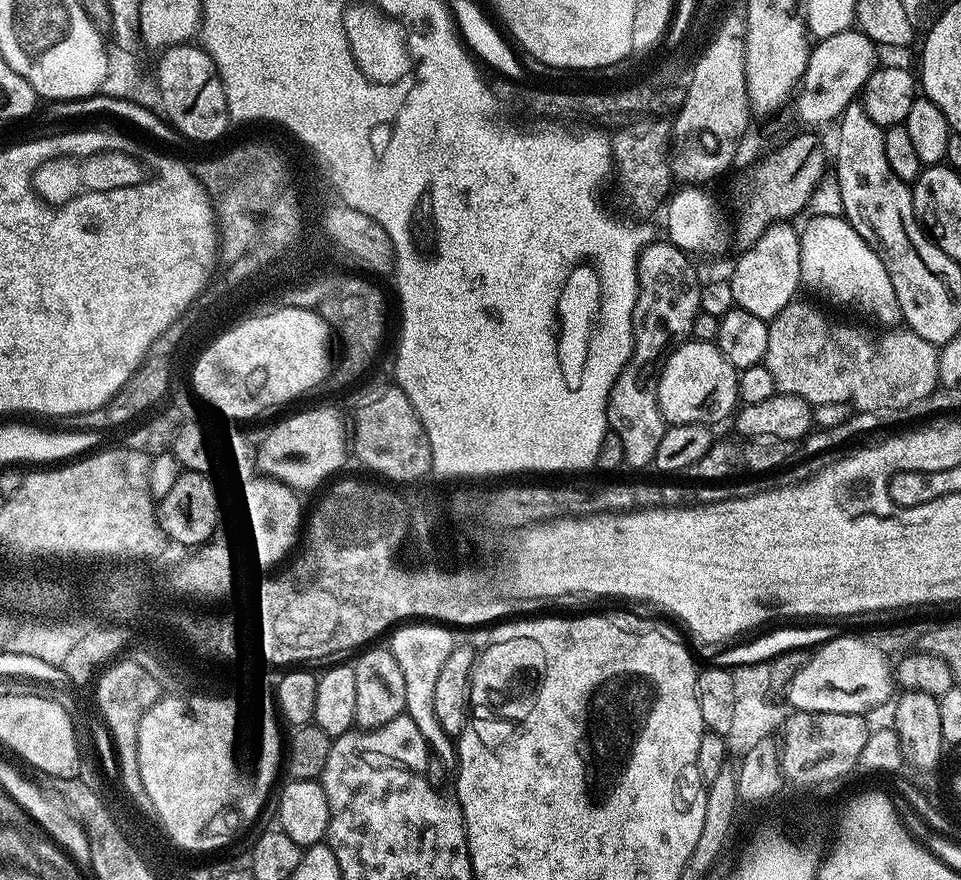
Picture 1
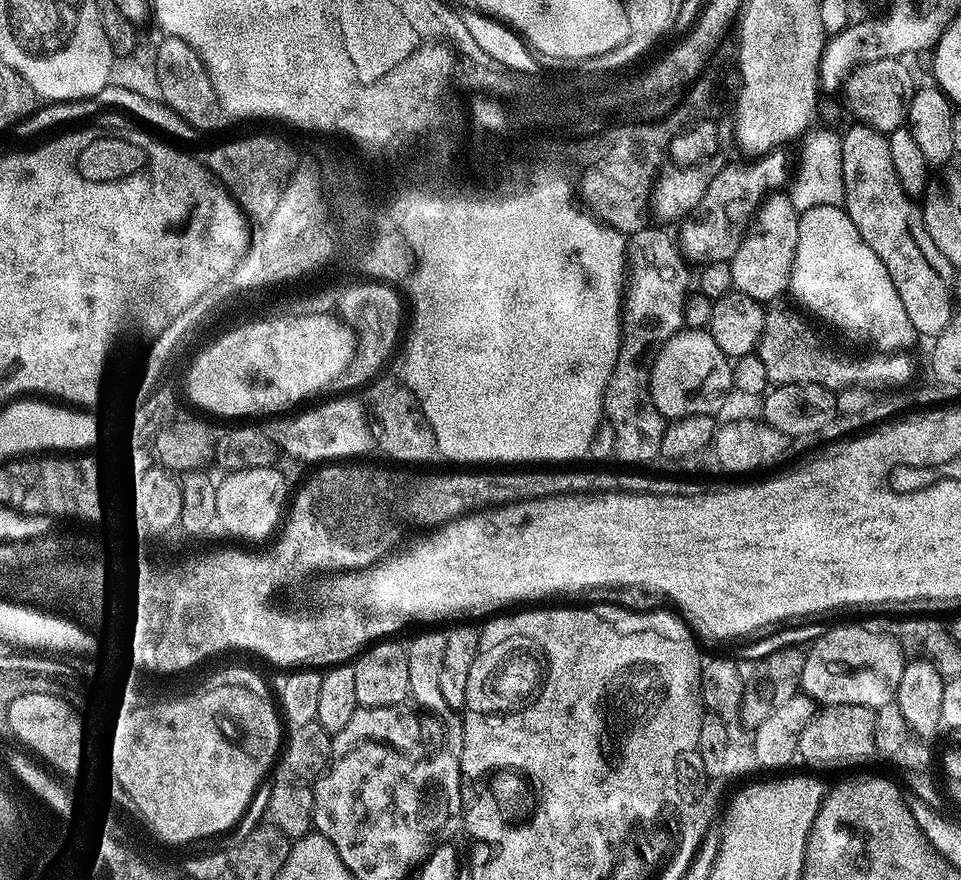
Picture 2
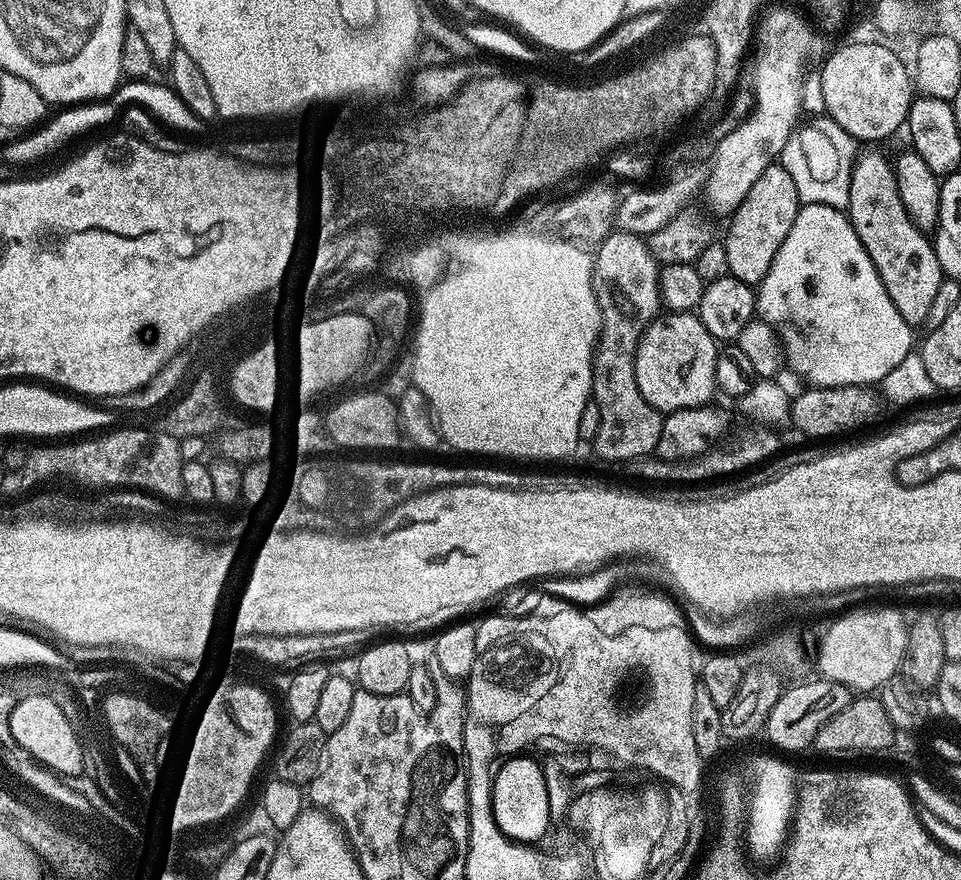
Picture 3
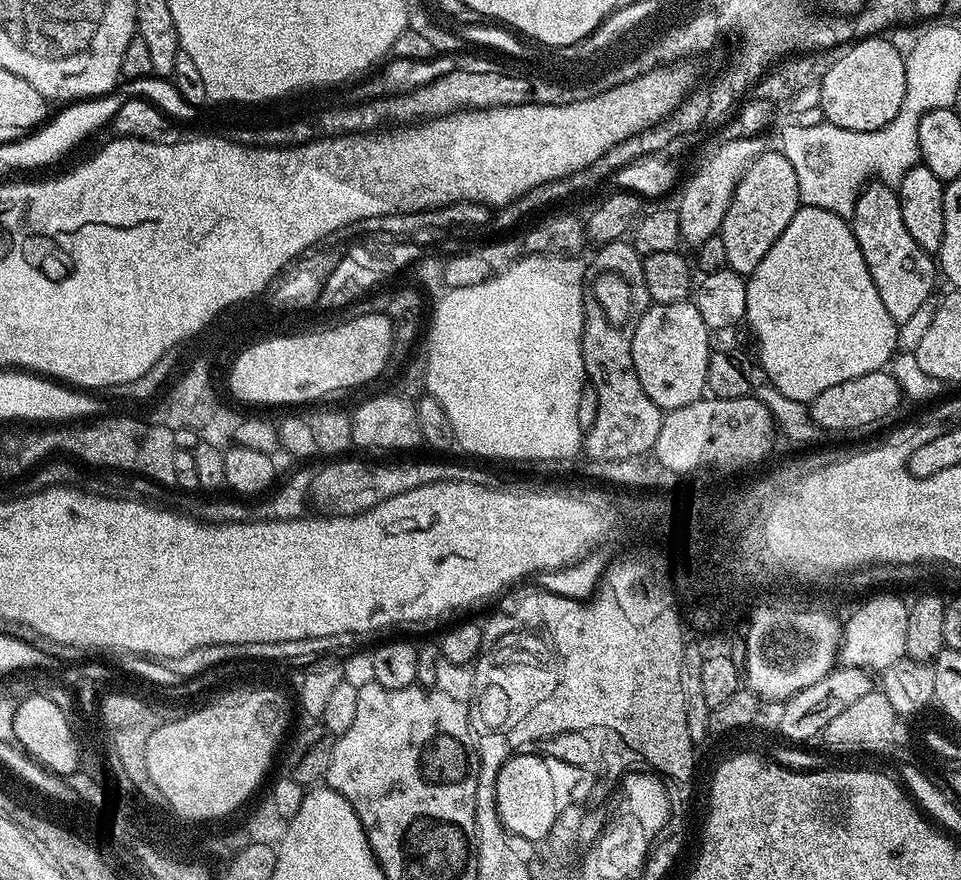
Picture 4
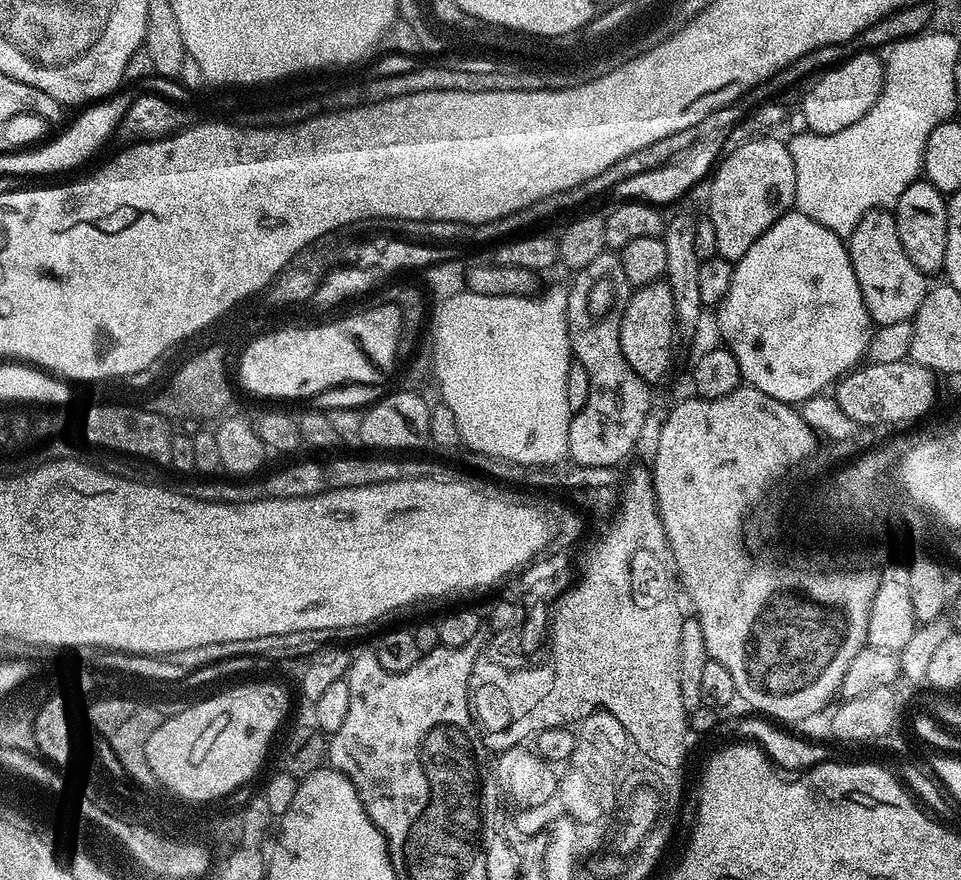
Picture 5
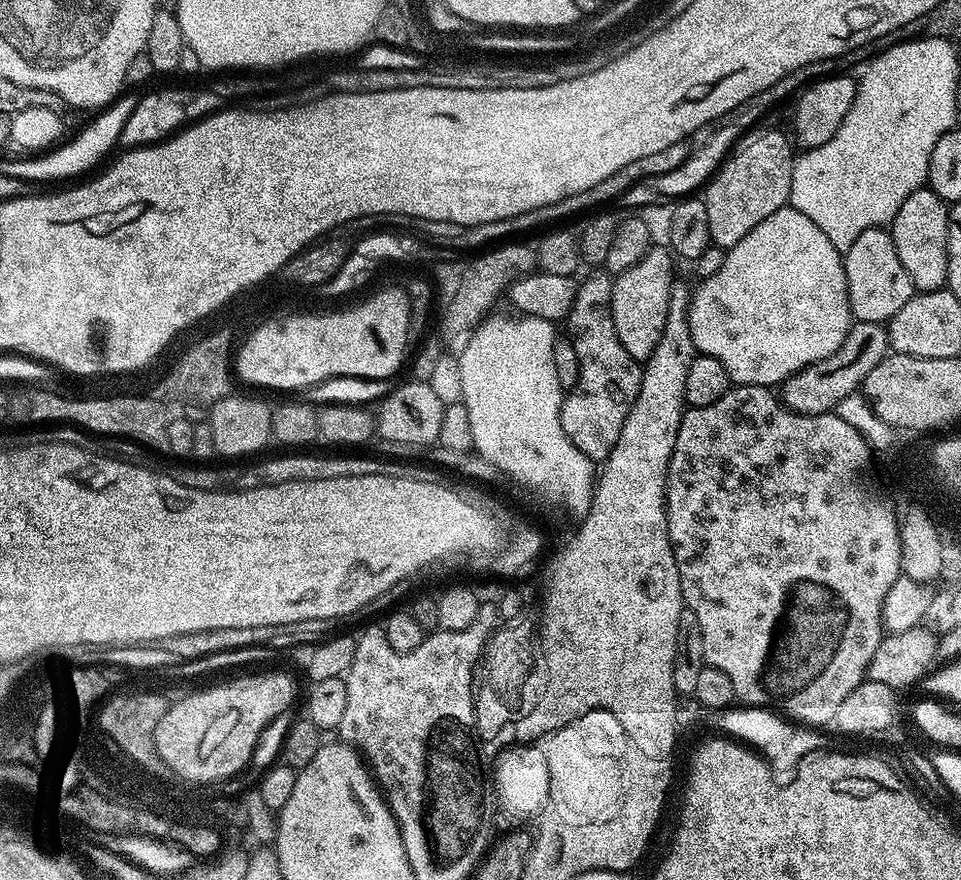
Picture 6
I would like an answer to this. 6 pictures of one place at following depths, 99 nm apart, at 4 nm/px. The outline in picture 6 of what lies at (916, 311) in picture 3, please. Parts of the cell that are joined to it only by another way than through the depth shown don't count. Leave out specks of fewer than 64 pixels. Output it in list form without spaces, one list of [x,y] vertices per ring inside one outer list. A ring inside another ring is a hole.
[[[887,227],[864,230],[854,238],[854,246],[842,255],[853,321],[887,325],[888,320],[894,318],[894,314],[898,314],[914,295],[910,274],[906,274],[898,259],[898,250],[894,250],[891,231]]]

